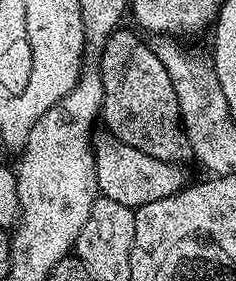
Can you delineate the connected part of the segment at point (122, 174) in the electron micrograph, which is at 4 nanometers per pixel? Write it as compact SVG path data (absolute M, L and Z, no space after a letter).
M106 130L98 131L93 138L93 155L96 160L97 188L102 197L115 200L118 204L134 208L143 204L155 204L167 196L185 189L185 166L167 160L155 160L131 144L123 144L114 134Z

